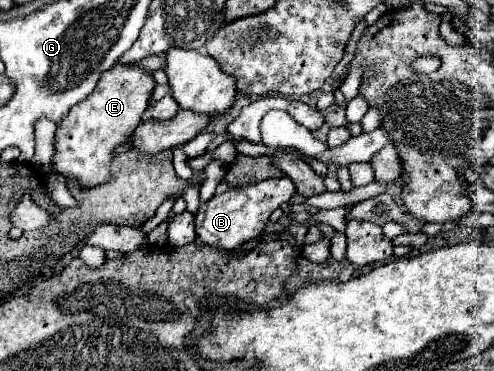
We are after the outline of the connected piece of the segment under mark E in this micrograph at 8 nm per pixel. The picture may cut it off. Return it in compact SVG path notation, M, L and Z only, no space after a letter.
M131 64L107 70L99 78L95 90L85 100L75 104L57 124L51 156L55 172L71 176L83 190L105 184L111 178L109 172L115 148L125 144L131 138L133 130L139 126L141 114L149 106L153 86L155 82L149 70L141 70Z

